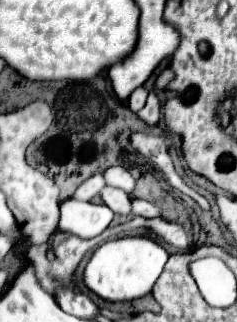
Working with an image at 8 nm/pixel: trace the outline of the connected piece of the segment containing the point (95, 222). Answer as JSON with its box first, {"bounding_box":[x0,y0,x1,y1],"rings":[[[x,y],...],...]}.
{"bounding_box":[57,199,111,239],"rings":[[[67,199],[65,203],[61,203],[61,219],[57,229],[73,233],[81,239],[93,239],[101,233],[101,229],[107,229],[109,221],[111,221],[109,207]]]}

